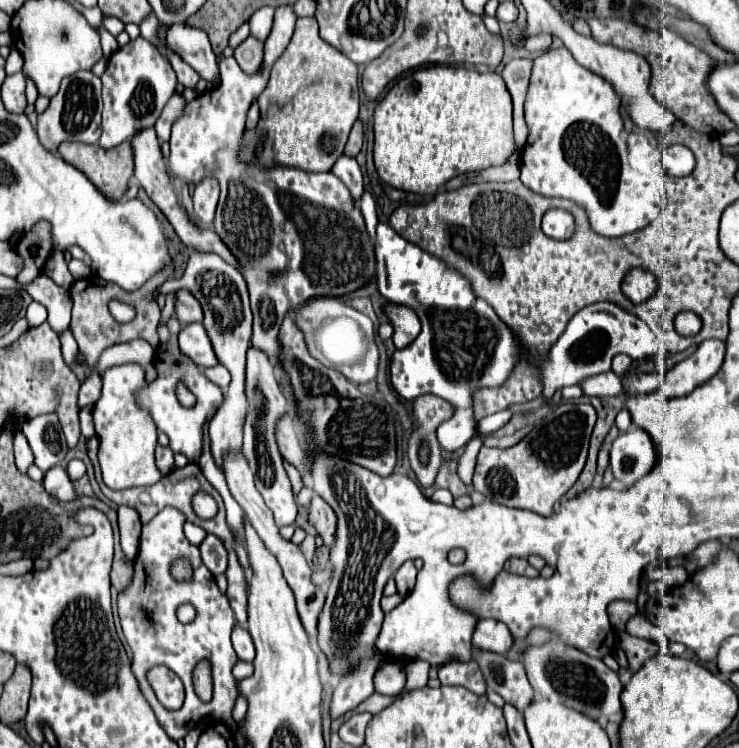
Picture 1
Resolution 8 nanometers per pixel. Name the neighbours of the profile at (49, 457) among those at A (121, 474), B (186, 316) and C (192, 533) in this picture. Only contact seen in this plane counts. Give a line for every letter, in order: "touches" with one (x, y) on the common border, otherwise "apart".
A: apart
B: apart
C: apart

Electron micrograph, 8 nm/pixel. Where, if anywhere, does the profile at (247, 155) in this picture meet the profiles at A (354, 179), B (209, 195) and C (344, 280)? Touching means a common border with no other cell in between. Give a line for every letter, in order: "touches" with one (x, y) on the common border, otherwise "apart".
A: touches (335, 161)
B: apart
C: touches (276, 165)

